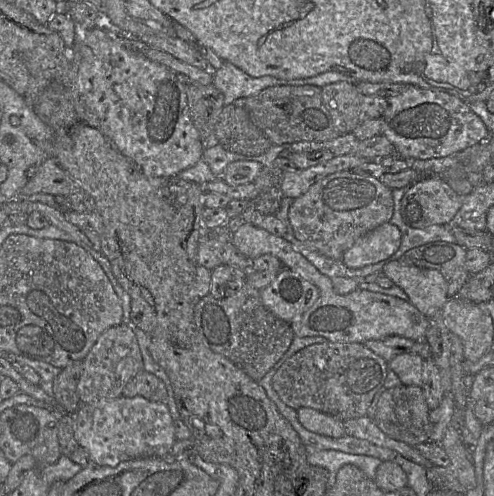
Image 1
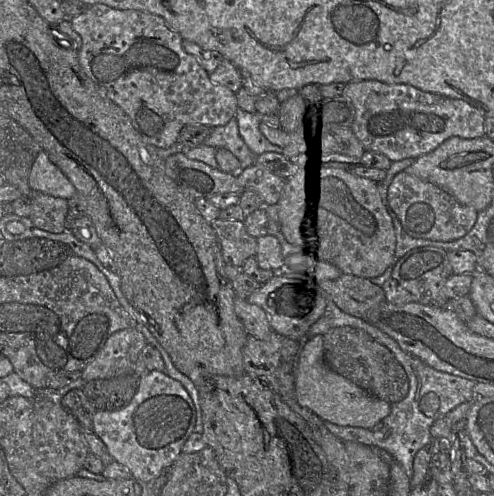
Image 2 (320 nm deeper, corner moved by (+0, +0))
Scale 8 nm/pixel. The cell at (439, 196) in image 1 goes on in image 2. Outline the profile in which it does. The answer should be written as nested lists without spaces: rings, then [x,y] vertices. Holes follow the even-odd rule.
[[[406,171],[396,174],[388,188],[388,203],[404,231],[416,239],[449,242],[465,236],[475,225],[478,212],[459,203],[438,186]]]

